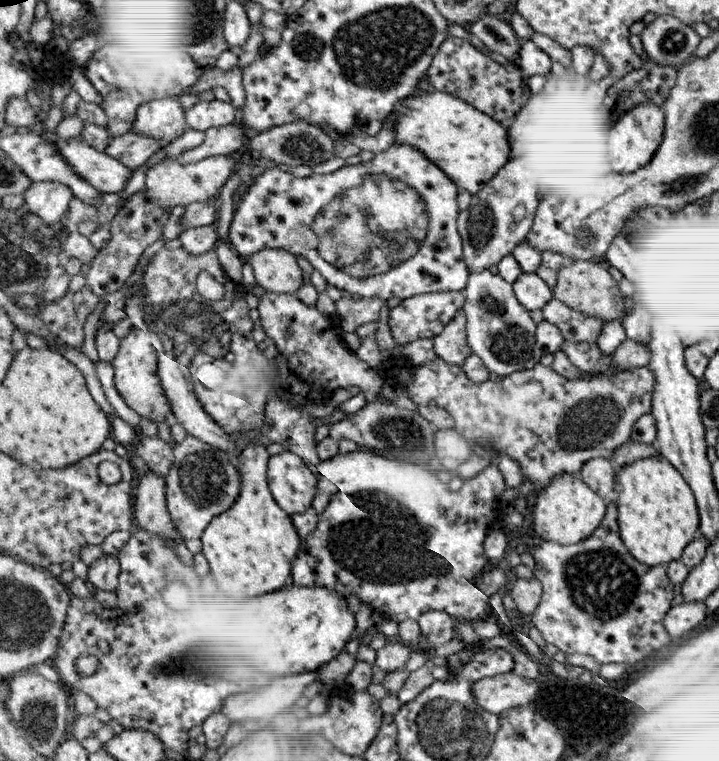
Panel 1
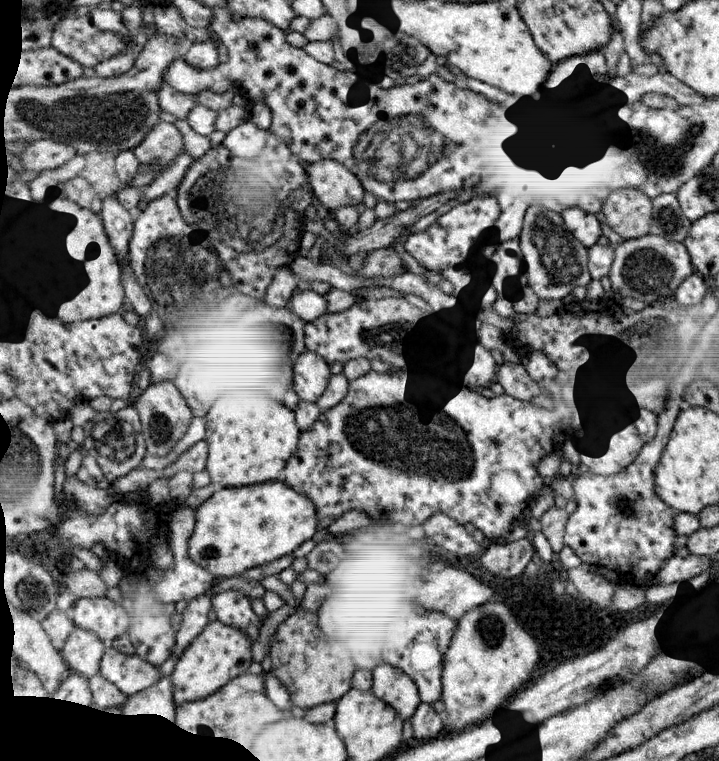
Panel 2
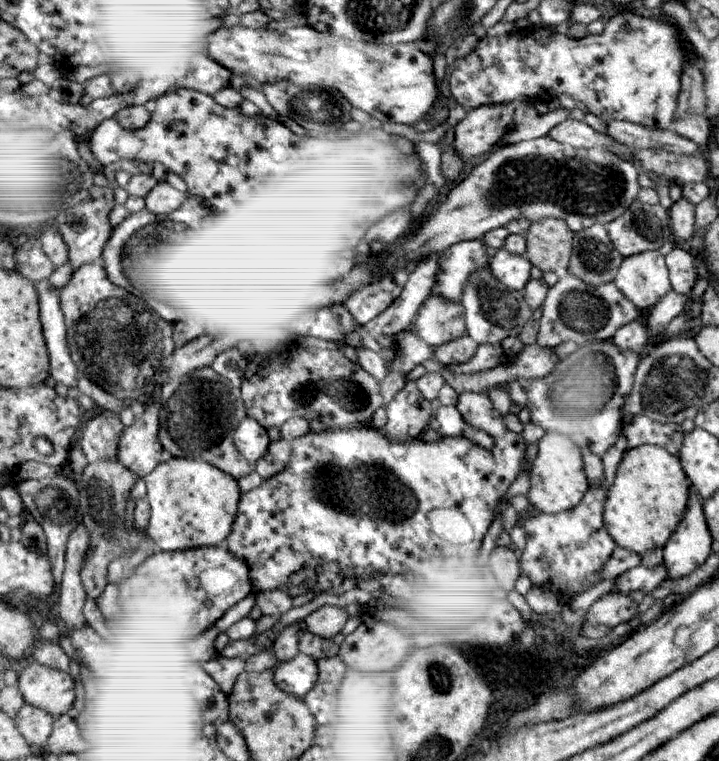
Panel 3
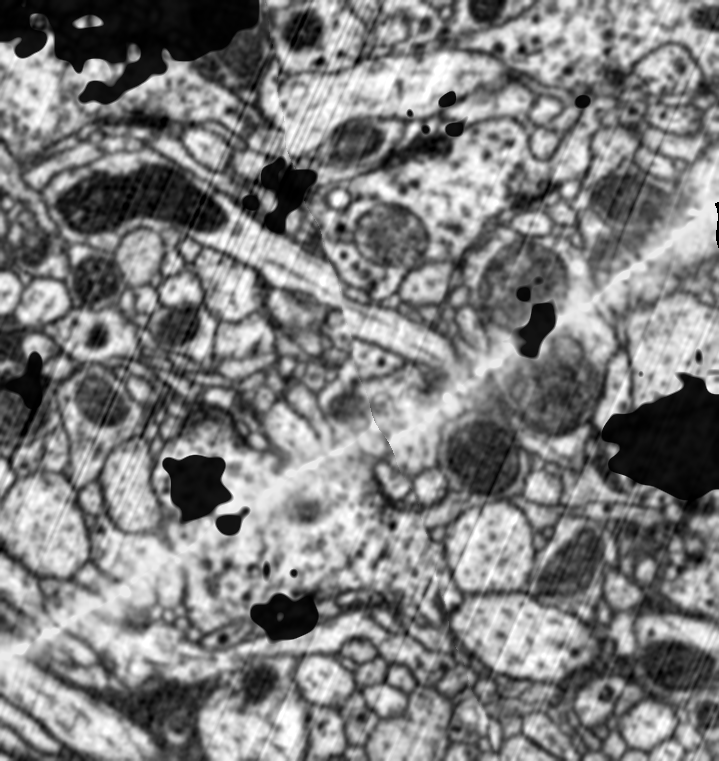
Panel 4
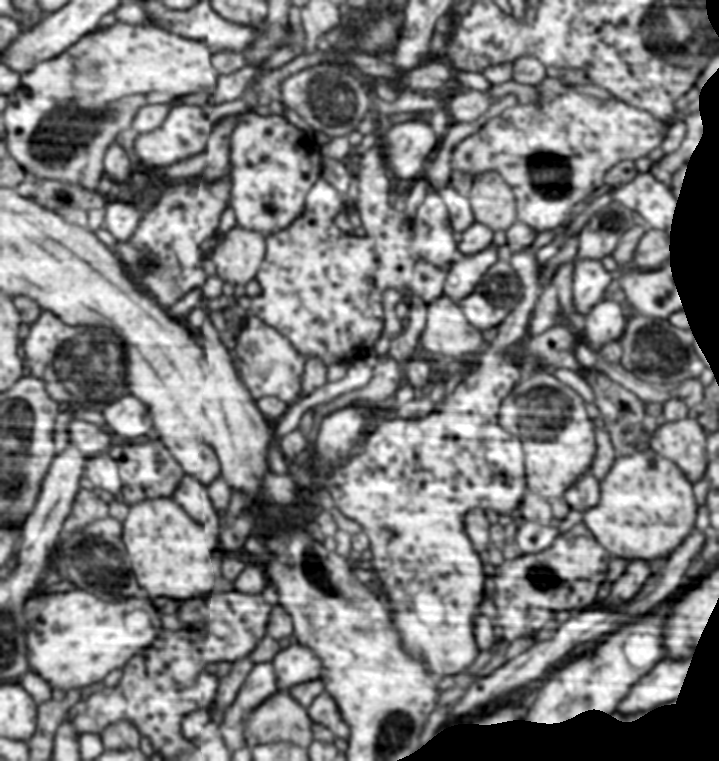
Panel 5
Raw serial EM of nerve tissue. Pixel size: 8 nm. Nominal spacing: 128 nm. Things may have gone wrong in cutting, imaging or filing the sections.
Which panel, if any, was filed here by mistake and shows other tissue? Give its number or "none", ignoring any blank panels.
none

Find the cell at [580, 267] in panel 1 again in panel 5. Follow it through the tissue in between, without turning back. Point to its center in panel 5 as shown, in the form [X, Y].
[494, 204]

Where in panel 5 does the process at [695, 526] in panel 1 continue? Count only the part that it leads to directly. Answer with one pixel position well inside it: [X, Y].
[646, 508]

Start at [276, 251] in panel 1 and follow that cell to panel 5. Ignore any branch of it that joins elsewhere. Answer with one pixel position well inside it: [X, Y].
[240, 258]

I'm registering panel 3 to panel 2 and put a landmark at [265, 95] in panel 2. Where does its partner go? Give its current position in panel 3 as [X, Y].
[187, 150]

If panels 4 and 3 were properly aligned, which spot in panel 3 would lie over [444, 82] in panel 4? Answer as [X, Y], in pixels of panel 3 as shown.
[239, 58]

